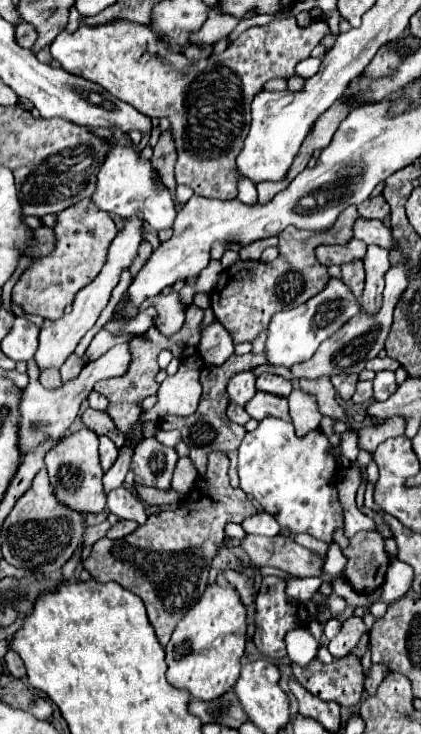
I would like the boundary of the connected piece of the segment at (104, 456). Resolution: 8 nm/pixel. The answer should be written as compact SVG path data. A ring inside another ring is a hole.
M100 437L100 463L102 463L102 469L108 471L114 465L116 457L118 457L118 447L108 437Z

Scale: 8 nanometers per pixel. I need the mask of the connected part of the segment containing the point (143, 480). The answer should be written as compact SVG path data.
M148 437L136 447L130 471L134 471L136 483L168 491L176 461L178 453L174 447L166 447L154 437Z

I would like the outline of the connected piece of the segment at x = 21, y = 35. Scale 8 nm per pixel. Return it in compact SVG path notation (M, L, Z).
M20 23L18 27L16 27L16 39L18 39L18 43L22 45L22 47L26 47L26 49L30 49L34 43L36 43L36 29L30 25L30 23Z

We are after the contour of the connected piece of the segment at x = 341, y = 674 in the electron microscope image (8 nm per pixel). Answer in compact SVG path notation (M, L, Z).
M348 655L324 665L320 659L312 659L308 667L300 669L292 665L296 681L322 701L334 701L342 707L354 707L362 701L364 673L358 657Z

